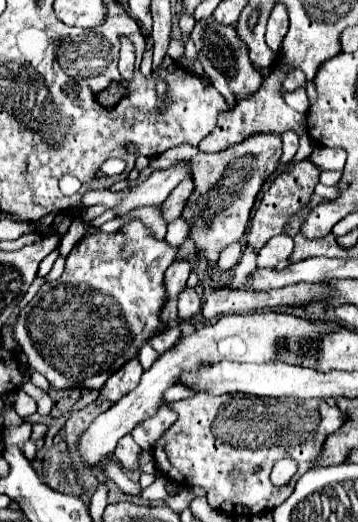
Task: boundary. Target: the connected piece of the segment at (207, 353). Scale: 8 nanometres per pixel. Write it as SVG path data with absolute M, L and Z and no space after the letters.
M262 312L262 314L232 314L232 316L220 316L216 322L212 324L204 324L200 328L196 328L190 336L180 338L180 342L170 348L168 352L164 352L150 370L146 370L142 374L140 384L136 386L136 390L132 390L130 394L126 394L122 400L118 400L112 408L108 408L106 412L102 412L80 436L78 440L78 454L82 458L82 464L88 468L100 468L104 460L108 460L114 450L116 444L122 436L130 434L136 424L140 424L142 420L154 416L154 412L158 410L158 404L162 404L162 394L164 390L168 390L170 386L178 384L178 376L190 368L200 368L202 364L214 364L218 360L232 360L232 362L276 362L276 352L278 352L278 340L286 338L288 340L288 348L292 352L300 352L298 346L298 338L316 338L322 332L334 332L342 326L338 324L330 324L330 322L310 322L310 320L302 320L290 314L280 314L280 312Z

